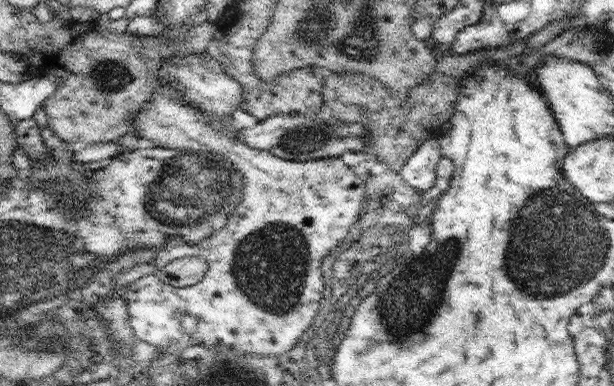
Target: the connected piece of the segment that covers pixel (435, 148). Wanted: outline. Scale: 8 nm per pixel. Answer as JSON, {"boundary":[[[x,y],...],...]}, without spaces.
{"boundary":[[[437,135],[427,138],[405,163],[398,166],[402,178],[417,192],[432,188],[441,157],[441,144]]]}

